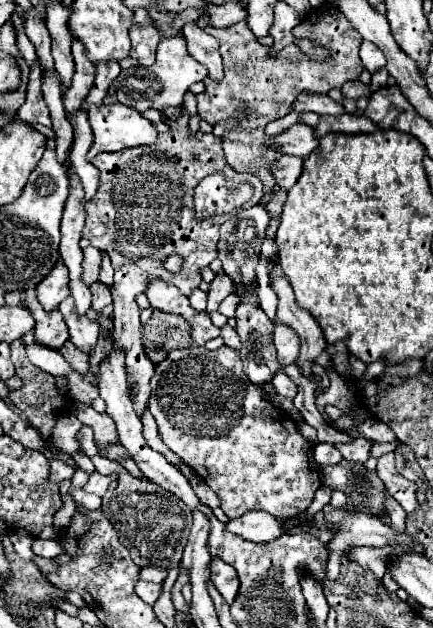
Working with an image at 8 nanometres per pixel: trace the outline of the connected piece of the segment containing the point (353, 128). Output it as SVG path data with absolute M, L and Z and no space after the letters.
M343 113L341 117L323 117L321 123L315 127L317 137L325 137L329 133L343 133L343 135L357 135L357 133L373 133L379 127L365 115L355 117Z

